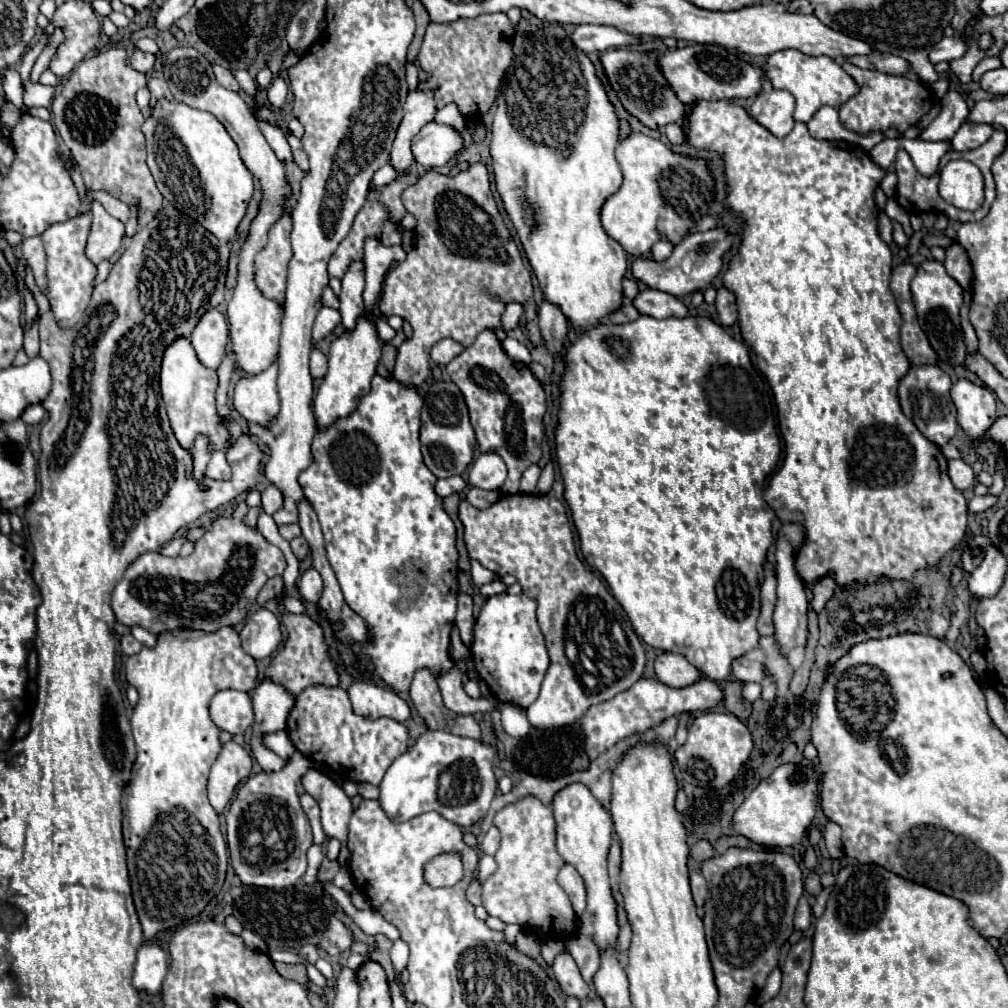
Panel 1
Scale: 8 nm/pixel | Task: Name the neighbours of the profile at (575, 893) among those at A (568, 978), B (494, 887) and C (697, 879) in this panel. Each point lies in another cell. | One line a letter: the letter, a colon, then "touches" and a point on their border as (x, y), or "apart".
A: apart
B: touches (566, 892)
C: apart

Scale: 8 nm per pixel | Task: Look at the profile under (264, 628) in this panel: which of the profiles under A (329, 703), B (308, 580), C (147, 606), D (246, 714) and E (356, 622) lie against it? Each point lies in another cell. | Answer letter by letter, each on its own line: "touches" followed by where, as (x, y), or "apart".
A: apart
B: apart
C: touches (248, 613)
D: apart
E: apart

